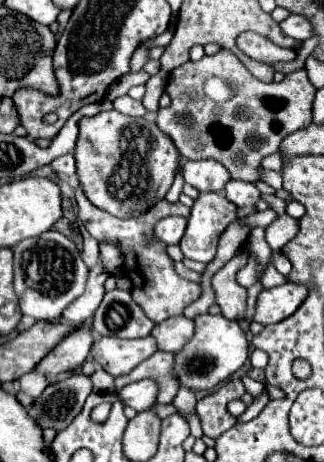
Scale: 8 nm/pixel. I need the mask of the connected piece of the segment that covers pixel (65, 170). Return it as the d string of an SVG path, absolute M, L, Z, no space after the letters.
M64 154L60 158L56 158L52 164L50 164L58 174L66 174L66 176L72 176L76 172L76 162L74 162L74 156L72 154Z

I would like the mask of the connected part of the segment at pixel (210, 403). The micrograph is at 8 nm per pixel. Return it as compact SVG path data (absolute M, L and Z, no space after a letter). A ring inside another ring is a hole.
M230 380L226 382L220 390L212 392L210 396L202 398L196 404L196 414L200 416L202 422L202 432L204 436L210 438L218 438L220 434L224 434L228 428L232 428L238 420L226 410L226 404L230 400L236 400L244 394L244 384L240 380Z

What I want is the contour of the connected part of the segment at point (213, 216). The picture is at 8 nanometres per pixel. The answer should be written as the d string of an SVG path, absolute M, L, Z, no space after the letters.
M204 192L196 198L188 216L186 232L180 240L184 258L212 262L216 244L226 226L236 218L236 206L222 192Z

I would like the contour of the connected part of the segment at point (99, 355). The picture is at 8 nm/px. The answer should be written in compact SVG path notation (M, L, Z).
M102 336L92 344L92 358L112 376L128 374L138 362L150 358L156 352L156 340L152 336L138 340L120 340L116 336Z

